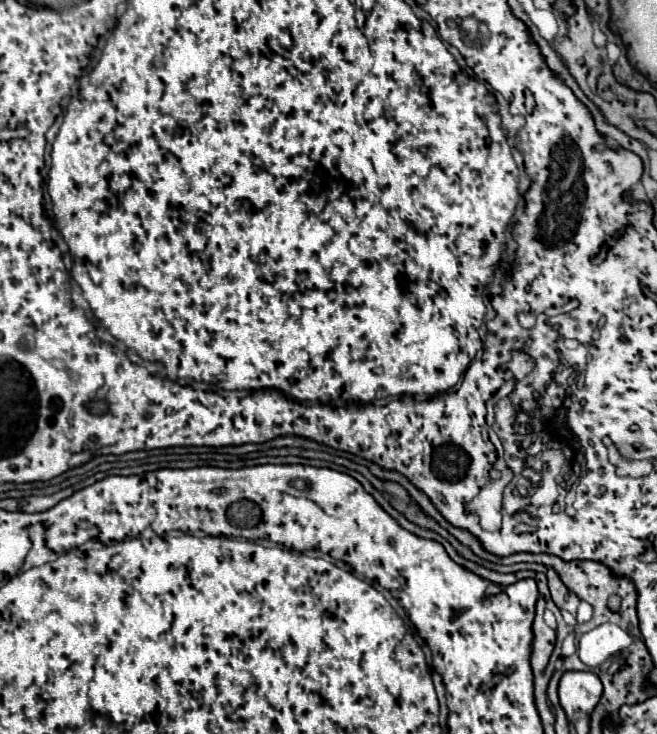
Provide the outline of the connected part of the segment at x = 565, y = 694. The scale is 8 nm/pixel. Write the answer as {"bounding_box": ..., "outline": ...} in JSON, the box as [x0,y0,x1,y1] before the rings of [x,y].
{"bounding_box":[560,672,604,718],"outline":[[[566,672],[560,680],[560,704],[568,718],[574,712],[582,710],[584,714],[592,714],[594,706],[602,698],[604,686],[594,672]]]}

